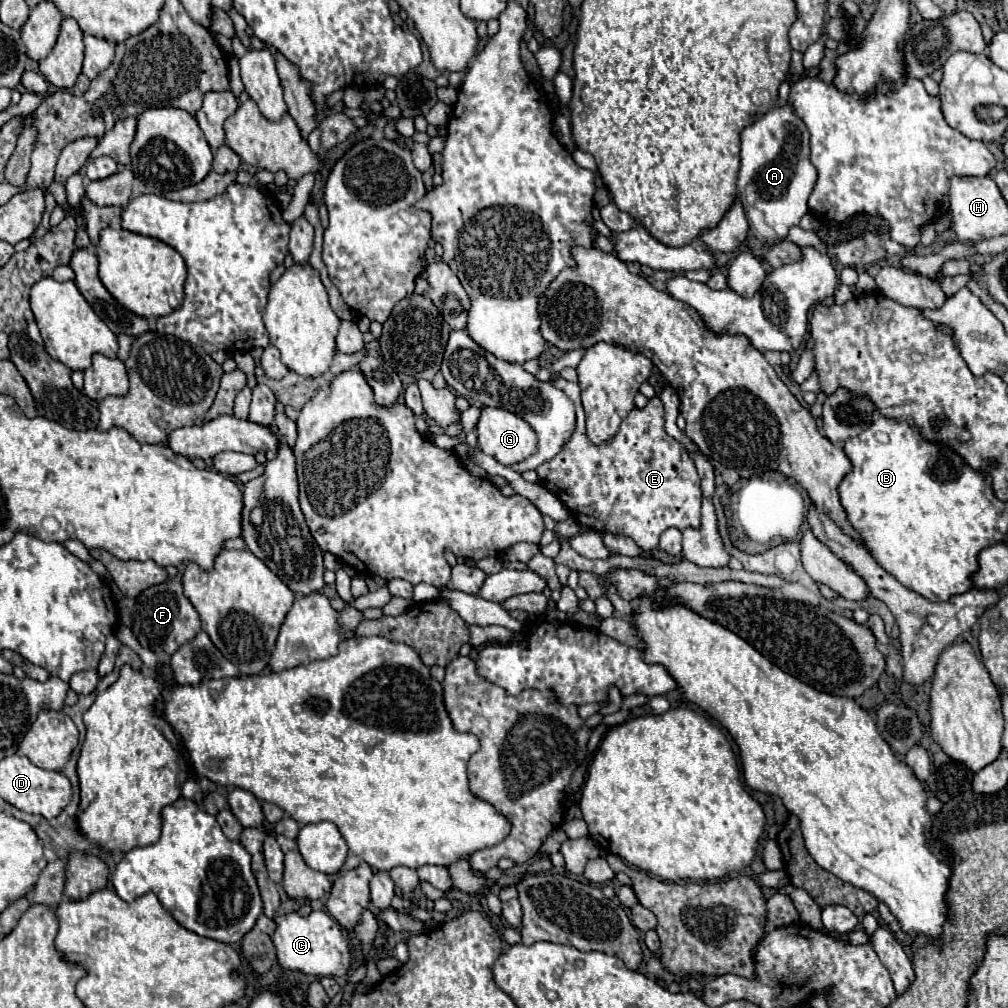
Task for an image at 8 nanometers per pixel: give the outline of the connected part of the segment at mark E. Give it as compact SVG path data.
M556 377L552 383L560 391L566 391L574 403L576 429L574 435L570 435L570 443L566 443L550 463L538 465L536 473L540 483L552 491L582 525L604 533L628 535L646 551L656 549L660 533L670 527L680 531L698 527L702 509L700 477L688 451L666 435L660 397L650 399L644 409L632 409L614 439L592 445L584 433L584 409L578 383L562 377Z

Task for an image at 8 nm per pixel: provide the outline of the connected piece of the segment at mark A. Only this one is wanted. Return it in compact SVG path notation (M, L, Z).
M790 103L770 109L740 135L742 165L738 173L738 199L746 213L762 213L764 223L772 227L774 239L766 239L766 243L782 241L788 235L788 229L798 225L808 213L808 197L816 183L816 167L810 163L808 137L806 125L794 115Z

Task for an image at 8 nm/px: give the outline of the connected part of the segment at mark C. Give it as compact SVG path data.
M296 911L276 915L276 933L272 937L276 947L276 961L286 971L300 971L312 977L344 977L350 969L350 943L340 923L324 911L300 915Z

